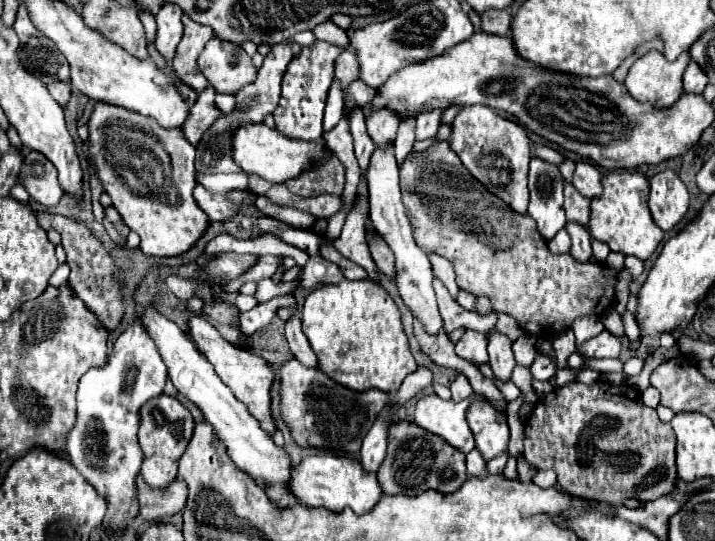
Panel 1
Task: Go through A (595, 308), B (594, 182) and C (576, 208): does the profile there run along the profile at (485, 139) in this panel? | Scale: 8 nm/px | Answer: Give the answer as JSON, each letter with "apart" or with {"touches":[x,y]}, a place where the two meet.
{"A":{"touches":[482,183]},"B":"apart","C":"apart"}

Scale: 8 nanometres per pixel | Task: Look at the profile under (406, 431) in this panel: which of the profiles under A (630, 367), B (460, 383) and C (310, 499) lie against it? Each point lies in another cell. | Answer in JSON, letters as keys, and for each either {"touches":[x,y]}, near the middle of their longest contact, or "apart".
{"A":"apart","B":"apart","C":{"touches":[379,483]}}

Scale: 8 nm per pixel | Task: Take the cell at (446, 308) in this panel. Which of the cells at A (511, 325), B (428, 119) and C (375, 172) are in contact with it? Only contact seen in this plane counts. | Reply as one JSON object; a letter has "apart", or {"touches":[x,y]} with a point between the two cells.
{"A":{"touches":[496,320]},"B":"apart","C":{"touches":[436,301]}}

